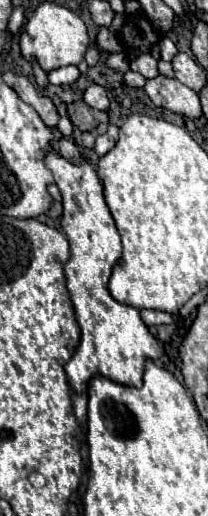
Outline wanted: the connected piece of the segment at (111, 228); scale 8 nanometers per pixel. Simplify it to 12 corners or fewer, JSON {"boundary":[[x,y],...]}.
{"boundary":[[45,154],[63,196],[65,278],[81,328],[65,364],[141,386],[161,348],[107,290],[121,238],[87,158]]}

